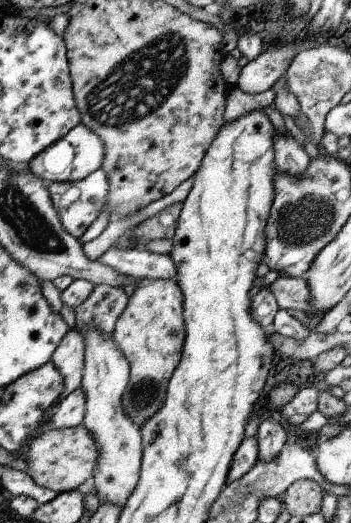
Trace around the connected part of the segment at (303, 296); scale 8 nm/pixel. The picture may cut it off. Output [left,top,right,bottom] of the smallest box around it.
[264,275,308,310]

